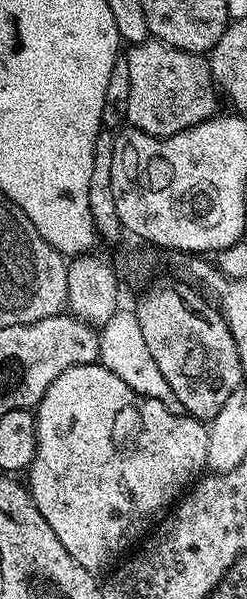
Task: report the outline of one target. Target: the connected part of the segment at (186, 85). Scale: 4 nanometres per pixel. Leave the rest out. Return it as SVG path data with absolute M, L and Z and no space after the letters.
M143 40L135 42L125 51L128 60L128 80L132 89L128 92L126 122L157 138L179 134L189 126L215 117L214 90L216 83L210 74L209 61L191 50L178 50L167 42Z

